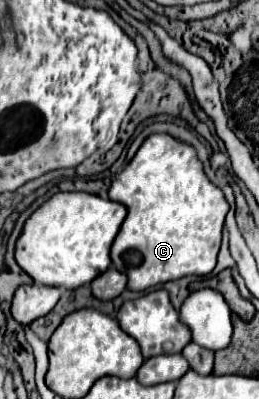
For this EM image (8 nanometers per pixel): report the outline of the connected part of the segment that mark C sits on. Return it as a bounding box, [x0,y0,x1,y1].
[108,134,228,292]

